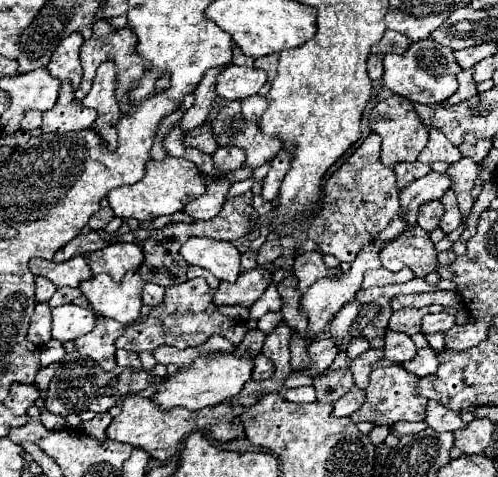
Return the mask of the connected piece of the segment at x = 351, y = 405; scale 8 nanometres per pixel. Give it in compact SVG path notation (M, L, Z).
M353 386L341 400L333 404L333 414L335 416L351 416L365 400L365 390Z

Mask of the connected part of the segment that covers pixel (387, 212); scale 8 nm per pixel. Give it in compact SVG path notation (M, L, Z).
M369 134L361 146L347 158L345 164L325 182L323 198L317 204L309 226L309 238L323 254L333 254L341 262L353 262L359 244L367 232L381 232L399 210L399 190L395 186L395 172L381 164L381 138Z

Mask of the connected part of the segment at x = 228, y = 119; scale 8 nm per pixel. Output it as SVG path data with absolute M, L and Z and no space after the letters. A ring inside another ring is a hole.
M247 96L247 98L241 98L241 100L233 100L233 102L227 102L217 114L215 118L211 120L211 128L213 128L213 136L217 140L217 146L223 148L223 146L237 146L237 148L243 148L245 150L245 166L247 168L259 168L263 166L265 162L271 162L281 144L279 144L278 138L267 138L261 132L259 128L259 118L263 114L263 110L267 108L265 104L265 98L263 96Z

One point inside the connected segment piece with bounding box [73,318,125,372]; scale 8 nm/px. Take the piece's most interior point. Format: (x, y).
(99, 344)

